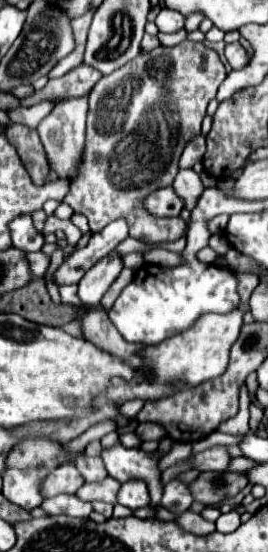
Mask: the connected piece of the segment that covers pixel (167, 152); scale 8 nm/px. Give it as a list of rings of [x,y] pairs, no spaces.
[[[182,41],[176,47],[156,47],[150,53],[134,57],[126,67],[104,75],[88,95],[88,131],[86,131],[86,151],[80,175],[72,179],[70,193],[64,203],[68,203],[74,213],[88,217],[90,231],[98,233],[108,223],[124,217],[128,219],[130,237],[144,243],[164,243],[176,241],[186,235],[186,221],[180,217],[154,219],[144,209],[144,199],[162,185],[172,185],[178,173],[178,159],[188,145],[200,133],[202,119],[206,115],[208,103],[216,97],[220,83],[226,79],[226,69],[218,53],[204,43]]]

